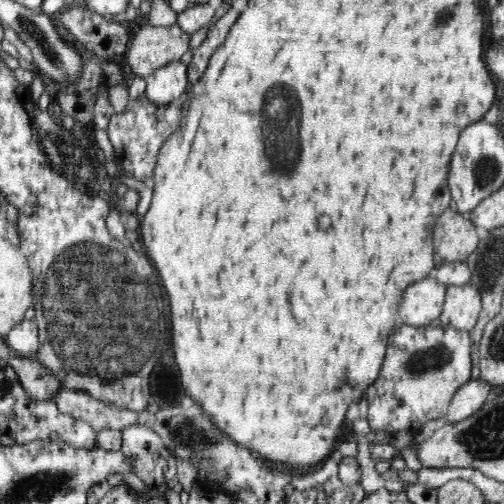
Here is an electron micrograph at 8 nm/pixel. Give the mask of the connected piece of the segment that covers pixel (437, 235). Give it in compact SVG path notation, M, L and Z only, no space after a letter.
M453 206L438 218L432 242L443 262L464 262L479 245L480 239L470 218L460 214Z

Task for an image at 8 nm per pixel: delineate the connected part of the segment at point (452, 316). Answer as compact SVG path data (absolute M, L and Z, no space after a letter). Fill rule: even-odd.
M472 283L447 285L441 324L458 330L472 330L481 311L481 294Z

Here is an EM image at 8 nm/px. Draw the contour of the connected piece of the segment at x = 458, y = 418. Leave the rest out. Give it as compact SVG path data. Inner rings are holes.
M470 380L463 384L450 401L446 418L449 423L462 422L469 418L486 402L491 385L485 380Z

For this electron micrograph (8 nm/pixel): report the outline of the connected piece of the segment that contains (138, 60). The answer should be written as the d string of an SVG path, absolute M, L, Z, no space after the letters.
M177 22L169 27L143 23L132 42L128 64L135 76L146 78L169 62L179 60L190 50L191 34Z

